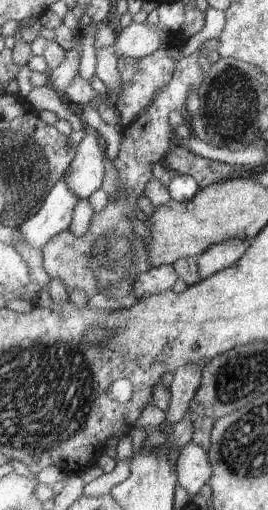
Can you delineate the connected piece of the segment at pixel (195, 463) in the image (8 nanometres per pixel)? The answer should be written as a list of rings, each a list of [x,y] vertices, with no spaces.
[[[195,441],[180,450],[176,467],[178,484],[191,494],[201,492],[201,488],[209,483],[213,476],[213,466],[206,448]]]

